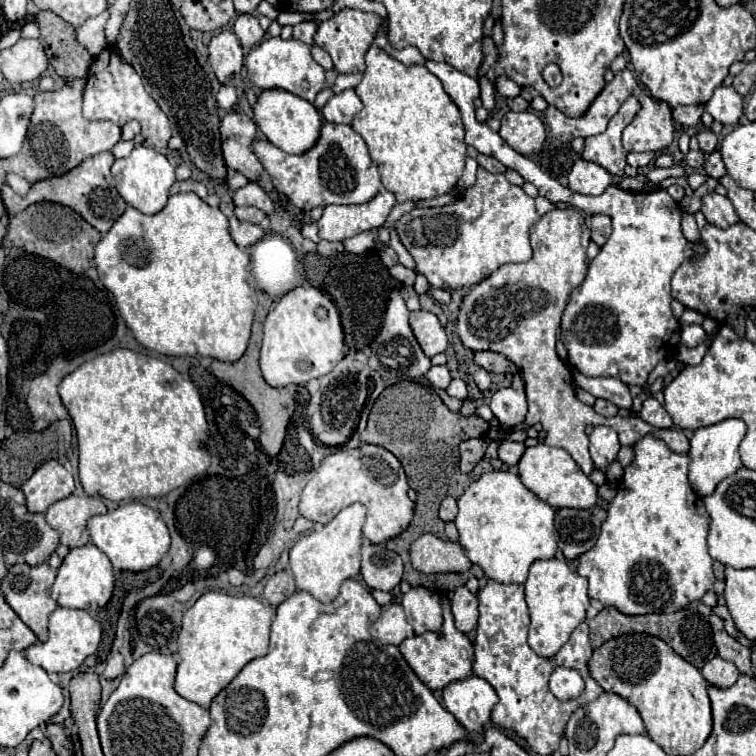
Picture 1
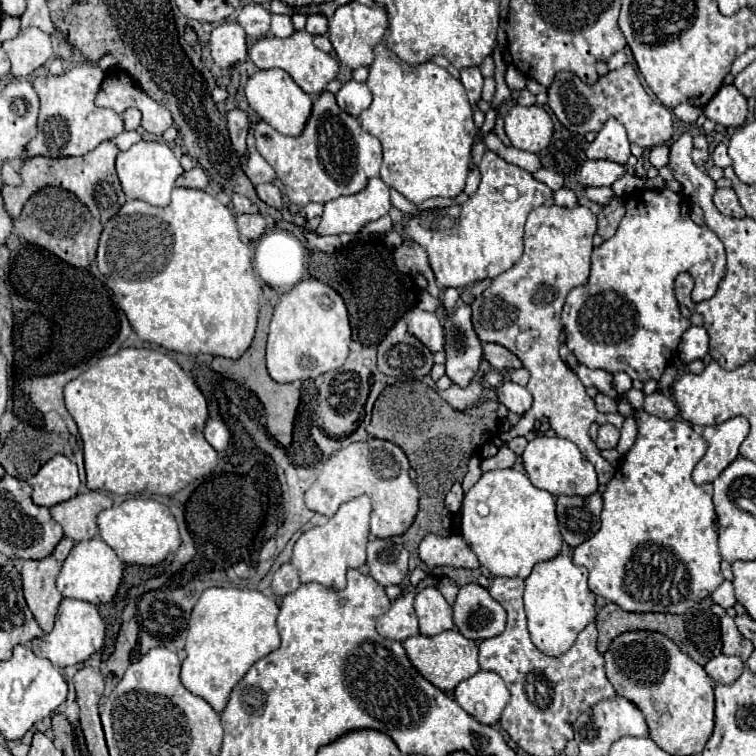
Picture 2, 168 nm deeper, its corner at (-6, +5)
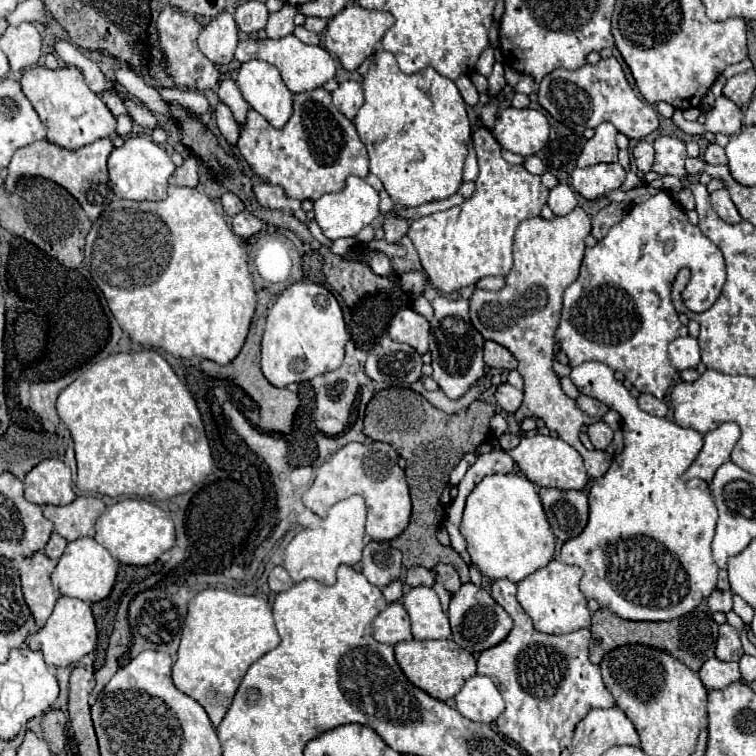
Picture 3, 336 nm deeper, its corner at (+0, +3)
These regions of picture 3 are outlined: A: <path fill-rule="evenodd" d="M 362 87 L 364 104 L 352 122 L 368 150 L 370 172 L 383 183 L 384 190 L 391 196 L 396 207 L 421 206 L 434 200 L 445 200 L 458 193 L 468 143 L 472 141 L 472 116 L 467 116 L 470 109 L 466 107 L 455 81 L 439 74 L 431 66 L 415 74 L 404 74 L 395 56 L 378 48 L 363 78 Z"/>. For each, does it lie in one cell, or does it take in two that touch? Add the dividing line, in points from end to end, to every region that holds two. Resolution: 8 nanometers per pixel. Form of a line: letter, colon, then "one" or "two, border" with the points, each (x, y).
A: one

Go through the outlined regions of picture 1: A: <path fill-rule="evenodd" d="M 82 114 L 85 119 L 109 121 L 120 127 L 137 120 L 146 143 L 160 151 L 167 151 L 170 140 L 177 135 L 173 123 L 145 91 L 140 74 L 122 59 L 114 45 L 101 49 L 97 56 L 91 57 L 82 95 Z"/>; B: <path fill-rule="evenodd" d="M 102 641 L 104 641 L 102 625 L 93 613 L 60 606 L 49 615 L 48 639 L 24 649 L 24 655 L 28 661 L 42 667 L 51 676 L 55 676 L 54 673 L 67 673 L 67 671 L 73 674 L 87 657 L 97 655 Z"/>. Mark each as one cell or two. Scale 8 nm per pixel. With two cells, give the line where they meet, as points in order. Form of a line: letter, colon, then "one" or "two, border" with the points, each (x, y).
A: one
B: one

